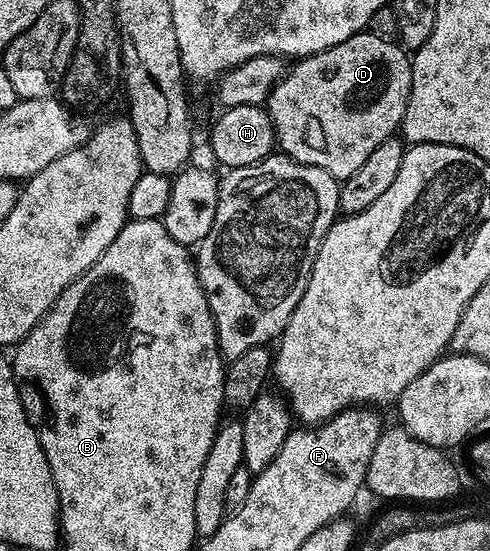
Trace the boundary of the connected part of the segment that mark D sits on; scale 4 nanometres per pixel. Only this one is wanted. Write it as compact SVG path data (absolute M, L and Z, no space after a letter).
M365 31L355 33L346 43L338 43L321 53L300 57L297 65L287 70L269 95L266 108L274 123L279 152L298 163L322 167L337 181L345 181L387 137L399 130L406 115L406 103L412 86L412 62L409 54L395 40Z

